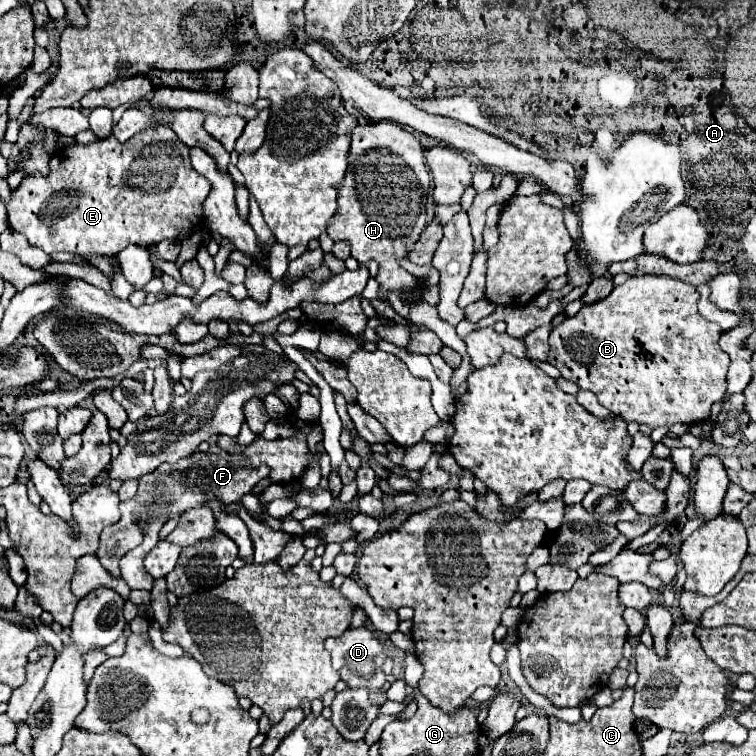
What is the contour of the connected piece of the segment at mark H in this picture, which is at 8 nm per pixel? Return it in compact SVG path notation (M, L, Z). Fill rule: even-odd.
M391 121L367 123L357 125L351 133L351 149L349 149L349 169L343 181L337 185L337 213L331 217L327 225L327 233L333 241L349 241L351 257L359 263L367 263L375 259L379 263L377 281L381 283L381 299L387 299L389 291L405 293L409 287L419 287L419 281L407 273L399 263L397 257L407 257L407 245L413 245L421 231L427 225L427 193L431 185L431 173L425 165L425 155L421 149L419 139L401 125Z

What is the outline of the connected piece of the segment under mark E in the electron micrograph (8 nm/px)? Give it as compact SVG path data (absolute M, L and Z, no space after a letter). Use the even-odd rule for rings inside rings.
M165 125L149 127L127 143L119 143L113 135L87 145L71 145L55 151L49 173L27 175L21 185L11 191L7 203L11 229L23 233L29 245L41 247L45 253L69 251L79 255L117 255L129 243L139 247L157 245L163 239L181 241L203 225L201 203L209 195L211 185L201 177L189 161L189 147Z

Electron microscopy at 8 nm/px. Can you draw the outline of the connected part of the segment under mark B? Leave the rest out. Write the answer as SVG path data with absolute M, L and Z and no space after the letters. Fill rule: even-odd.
M665 275L631 277L627 283L615 287L605 299L601 299L601 301L597 301L593 305L583 305L575 317L569 317L561 325L557 325L551 331L551 337L549 337L551 351L549 351L547 361L559 369L559 373L561 373L563 379L569 379L569 381L577 383L581 389L593 391L599 397L599 403L603 407L607 407L615 415L621 415L627 423L629 421L647 423L653 429L663 427L663 425L673 425L673 423L685 423L685 425L701 423L701 421L705 421L709 417L711 405L717 403L717 401L723 401L723 397L725 397L725 391L727 391L727 367L729 367L729 361L731 359L729 359L729 355L725 351L719 349L719 337L723 333L721 327L717 323L711 323L711 321L707 321L707 319L703 319L699 315L699 311L697 311L697 299L699 299L699 295L697 295L695 287L689 285L689 283L685 283L685 281L671 279L671 277L665 277Z

